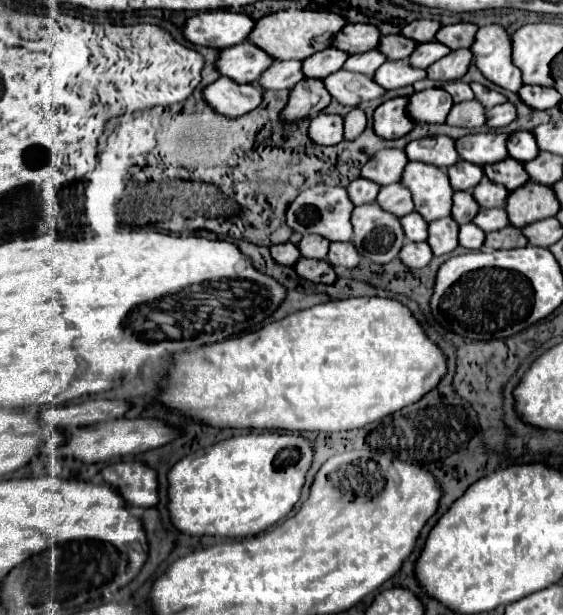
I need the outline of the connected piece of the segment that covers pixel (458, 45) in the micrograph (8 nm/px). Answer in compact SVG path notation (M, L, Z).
M474 23L446 25L436 33L436 41L444 43L452 51L456 51L456 49L462 49L462 47L472 47L476 31L478 31L478 25L474 25Z

